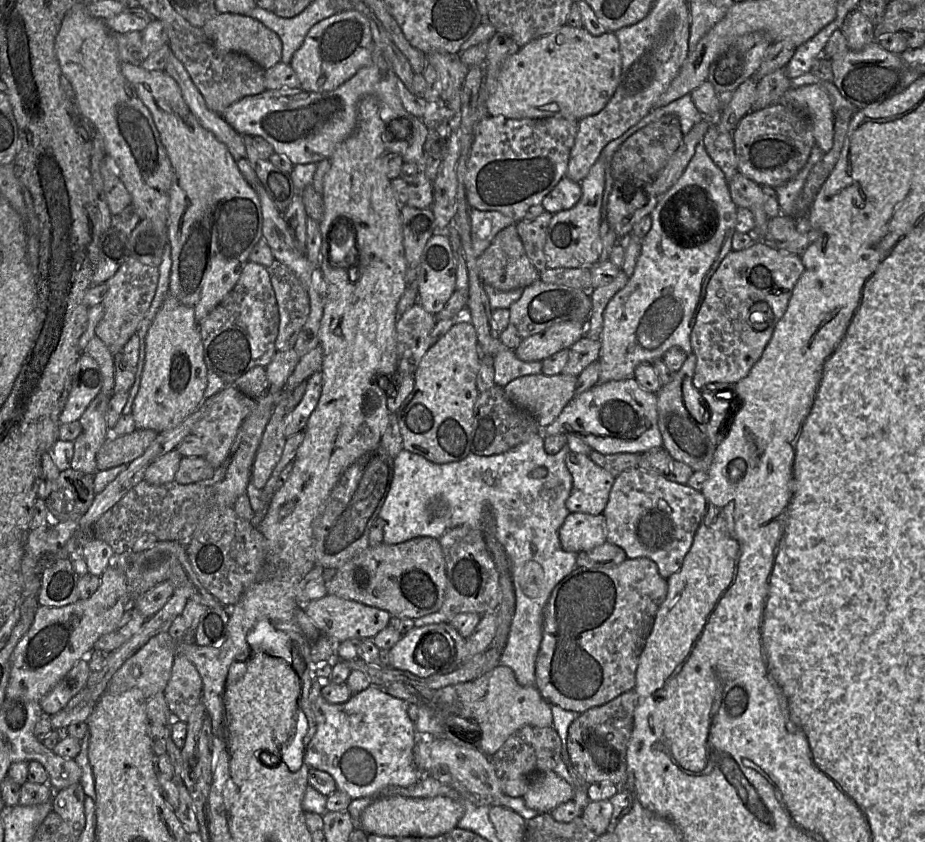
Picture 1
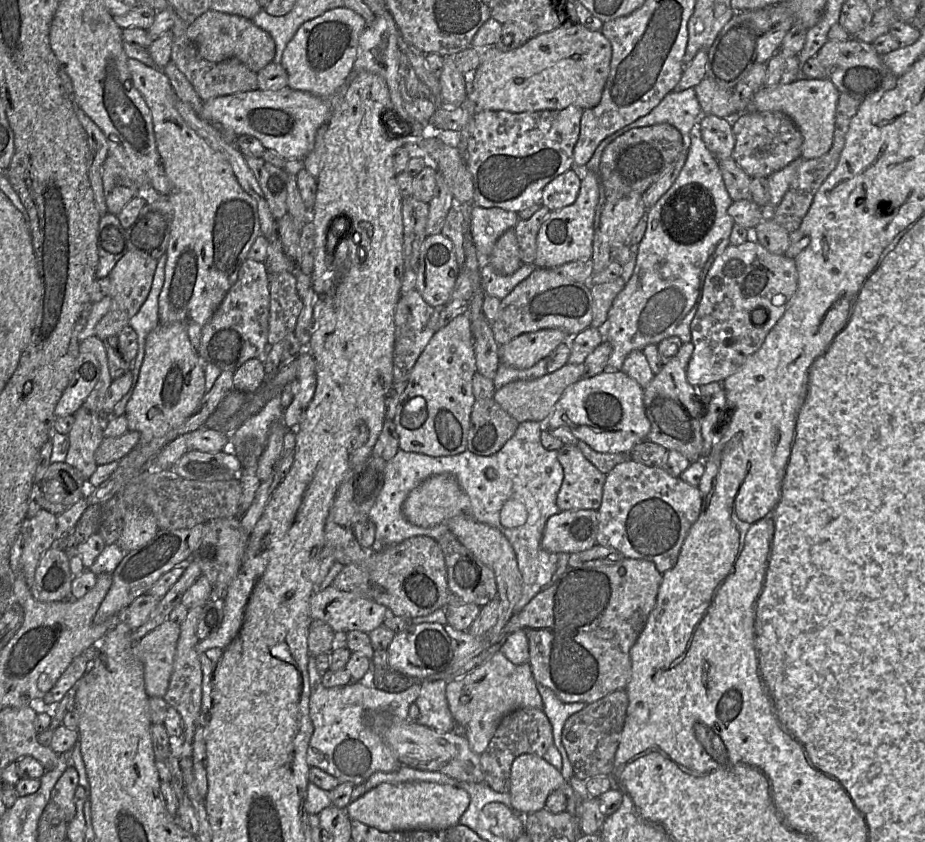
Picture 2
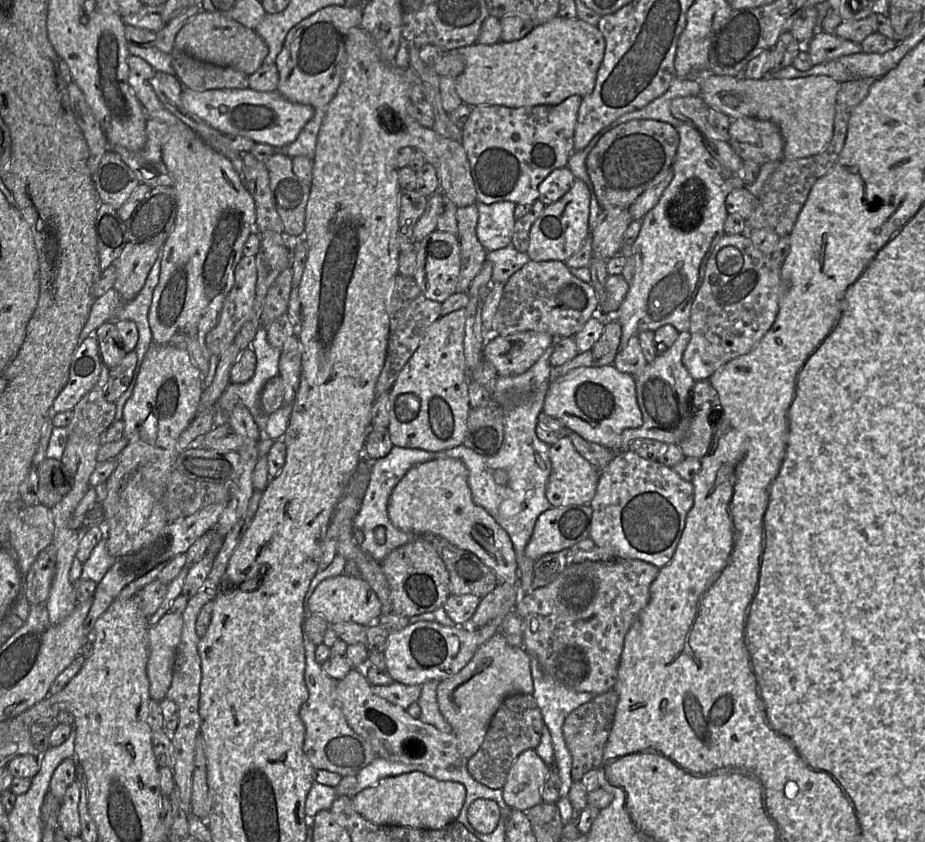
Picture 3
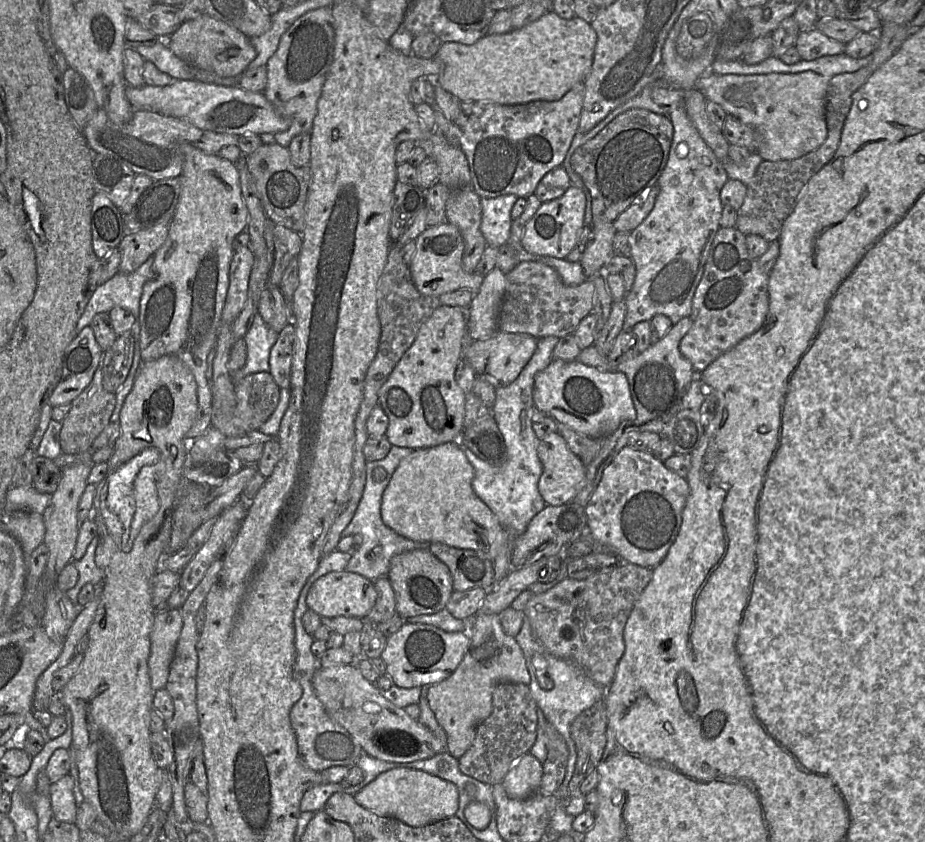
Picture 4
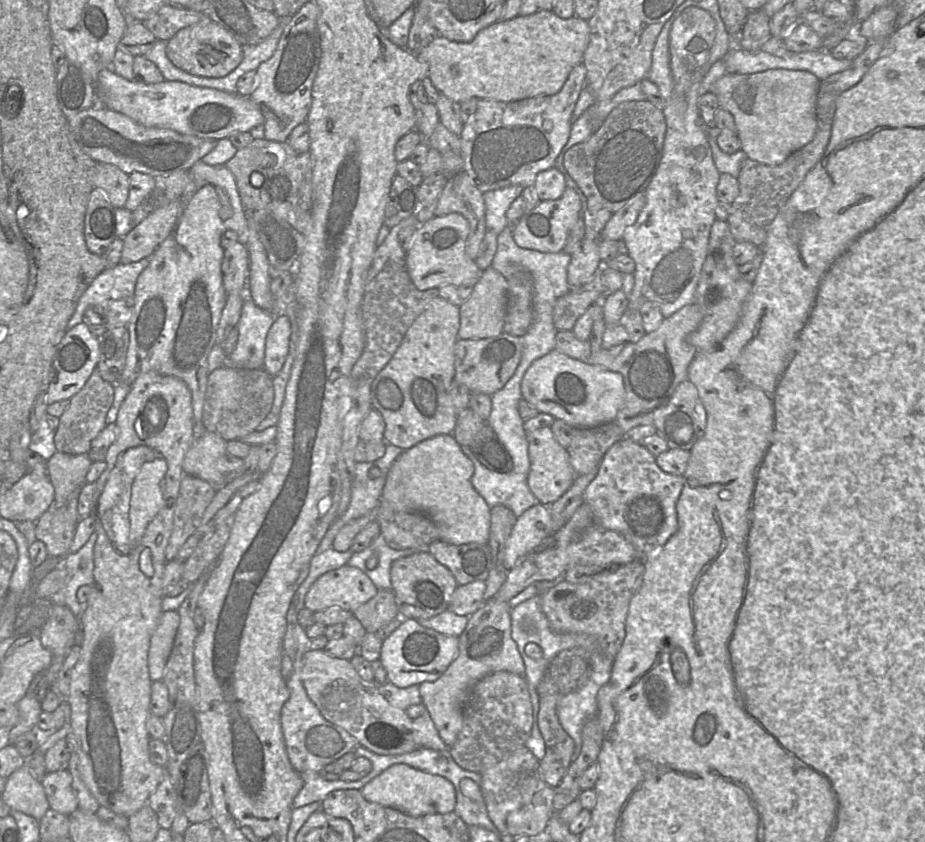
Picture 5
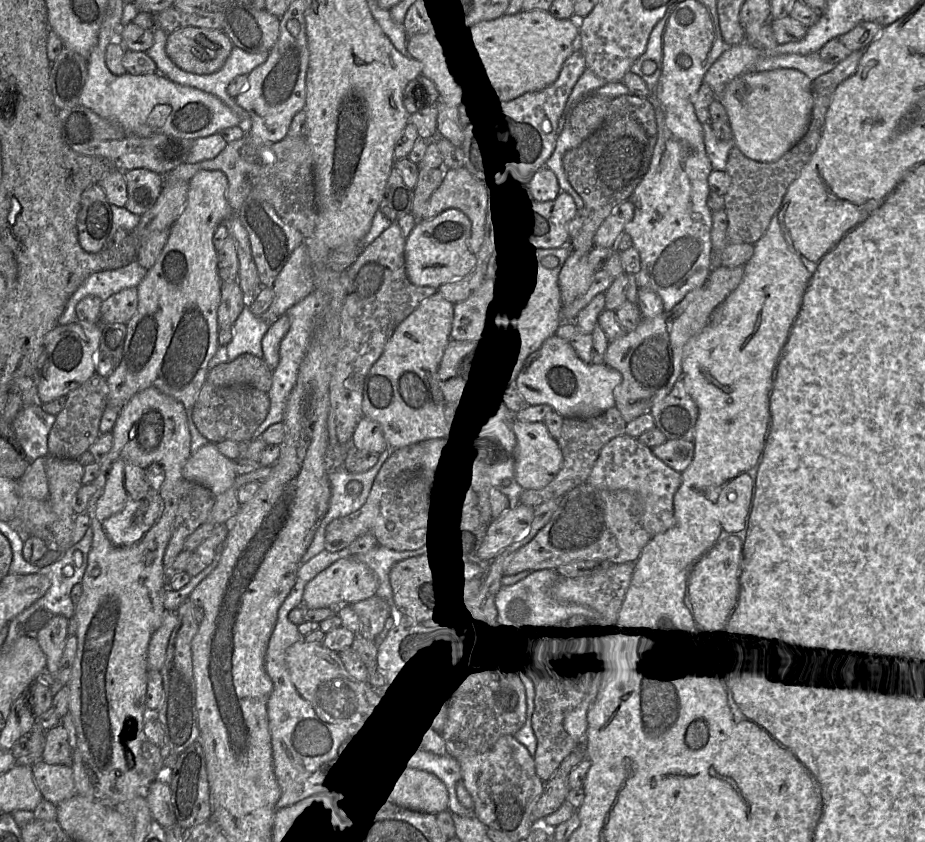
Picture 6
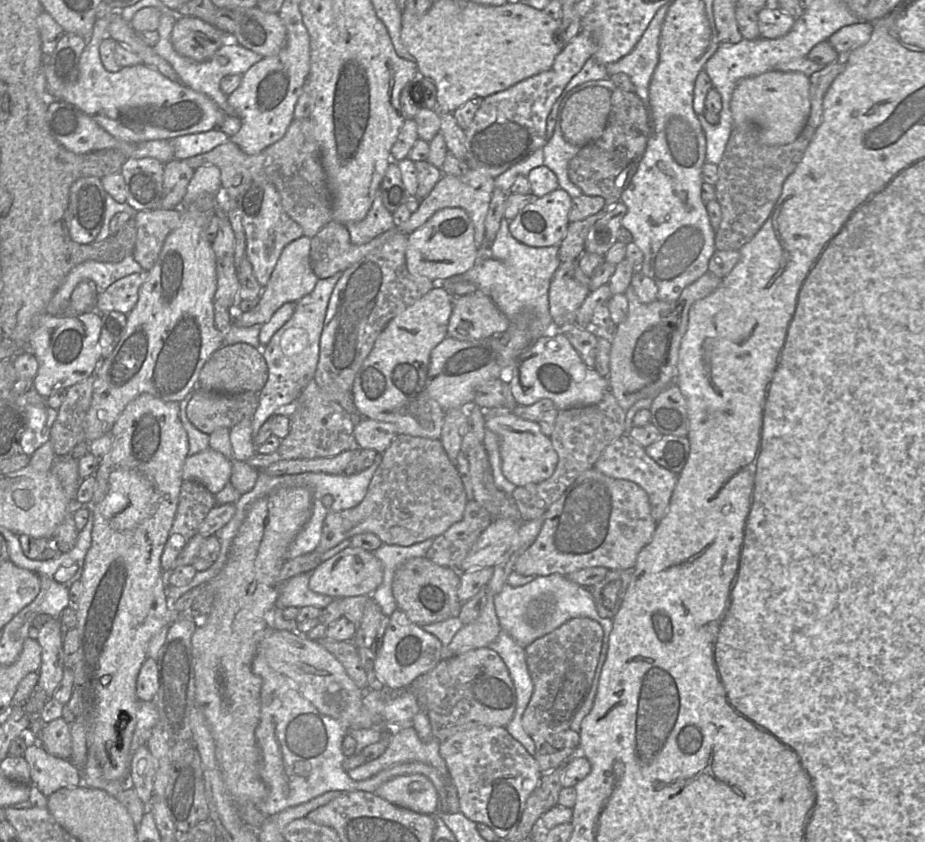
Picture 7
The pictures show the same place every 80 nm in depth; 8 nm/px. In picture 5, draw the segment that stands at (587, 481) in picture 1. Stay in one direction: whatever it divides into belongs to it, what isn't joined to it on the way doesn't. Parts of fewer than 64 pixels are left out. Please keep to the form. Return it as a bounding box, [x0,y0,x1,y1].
[526,427,577,505]

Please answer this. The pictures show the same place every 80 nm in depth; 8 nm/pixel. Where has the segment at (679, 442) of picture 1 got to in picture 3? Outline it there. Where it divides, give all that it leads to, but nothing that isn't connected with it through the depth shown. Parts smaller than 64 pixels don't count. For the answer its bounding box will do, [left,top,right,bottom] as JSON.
[618,331,696,452]

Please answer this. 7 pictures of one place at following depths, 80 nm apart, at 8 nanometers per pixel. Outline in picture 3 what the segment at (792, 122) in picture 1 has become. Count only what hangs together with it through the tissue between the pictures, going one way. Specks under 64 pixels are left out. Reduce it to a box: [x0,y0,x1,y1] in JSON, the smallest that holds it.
[729,117,784,165]

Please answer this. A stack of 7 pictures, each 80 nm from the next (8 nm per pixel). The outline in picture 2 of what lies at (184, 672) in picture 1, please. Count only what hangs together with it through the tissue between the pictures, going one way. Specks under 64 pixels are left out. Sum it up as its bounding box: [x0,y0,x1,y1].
[163,606,204,744]

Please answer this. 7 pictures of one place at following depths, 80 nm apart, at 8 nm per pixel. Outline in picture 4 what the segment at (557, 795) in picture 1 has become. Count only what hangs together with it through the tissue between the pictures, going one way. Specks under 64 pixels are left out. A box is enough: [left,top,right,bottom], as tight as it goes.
[501,752,542,799]

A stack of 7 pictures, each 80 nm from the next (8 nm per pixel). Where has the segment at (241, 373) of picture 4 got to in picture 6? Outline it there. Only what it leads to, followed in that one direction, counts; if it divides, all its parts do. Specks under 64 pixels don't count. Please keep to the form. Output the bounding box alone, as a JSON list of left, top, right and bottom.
[223,305,270,360]

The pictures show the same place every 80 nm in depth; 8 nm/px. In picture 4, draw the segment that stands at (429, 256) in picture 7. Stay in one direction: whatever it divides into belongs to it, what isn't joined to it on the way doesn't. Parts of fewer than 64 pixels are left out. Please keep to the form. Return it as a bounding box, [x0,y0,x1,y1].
[409,222,484,297]

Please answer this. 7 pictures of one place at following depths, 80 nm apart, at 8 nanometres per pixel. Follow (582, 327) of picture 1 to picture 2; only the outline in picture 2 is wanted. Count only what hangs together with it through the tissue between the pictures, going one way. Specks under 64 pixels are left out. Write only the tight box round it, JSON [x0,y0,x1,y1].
[499,329,569,369]

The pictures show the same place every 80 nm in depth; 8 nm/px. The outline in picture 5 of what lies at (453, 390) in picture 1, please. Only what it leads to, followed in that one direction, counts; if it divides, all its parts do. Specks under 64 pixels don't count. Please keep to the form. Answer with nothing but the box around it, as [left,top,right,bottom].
[370,294,459,450]

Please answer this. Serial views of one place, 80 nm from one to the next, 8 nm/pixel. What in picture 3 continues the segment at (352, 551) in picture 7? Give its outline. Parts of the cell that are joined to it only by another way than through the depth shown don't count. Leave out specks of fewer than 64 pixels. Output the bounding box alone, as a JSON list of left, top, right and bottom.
[308,573,382,626]

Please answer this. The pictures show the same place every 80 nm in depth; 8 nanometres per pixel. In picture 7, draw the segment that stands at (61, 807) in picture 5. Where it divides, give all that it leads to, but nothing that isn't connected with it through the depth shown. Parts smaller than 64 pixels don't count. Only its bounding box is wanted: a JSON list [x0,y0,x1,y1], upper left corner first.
[23,743,80,797]

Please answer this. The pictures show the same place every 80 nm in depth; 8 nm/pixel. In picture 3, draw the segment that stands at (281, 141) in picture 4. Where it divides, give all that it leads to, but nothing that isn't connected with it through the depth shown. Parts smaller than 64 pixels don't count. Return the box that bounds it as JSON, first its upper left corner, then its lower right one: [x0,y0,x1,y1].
[275,6,362,160]

